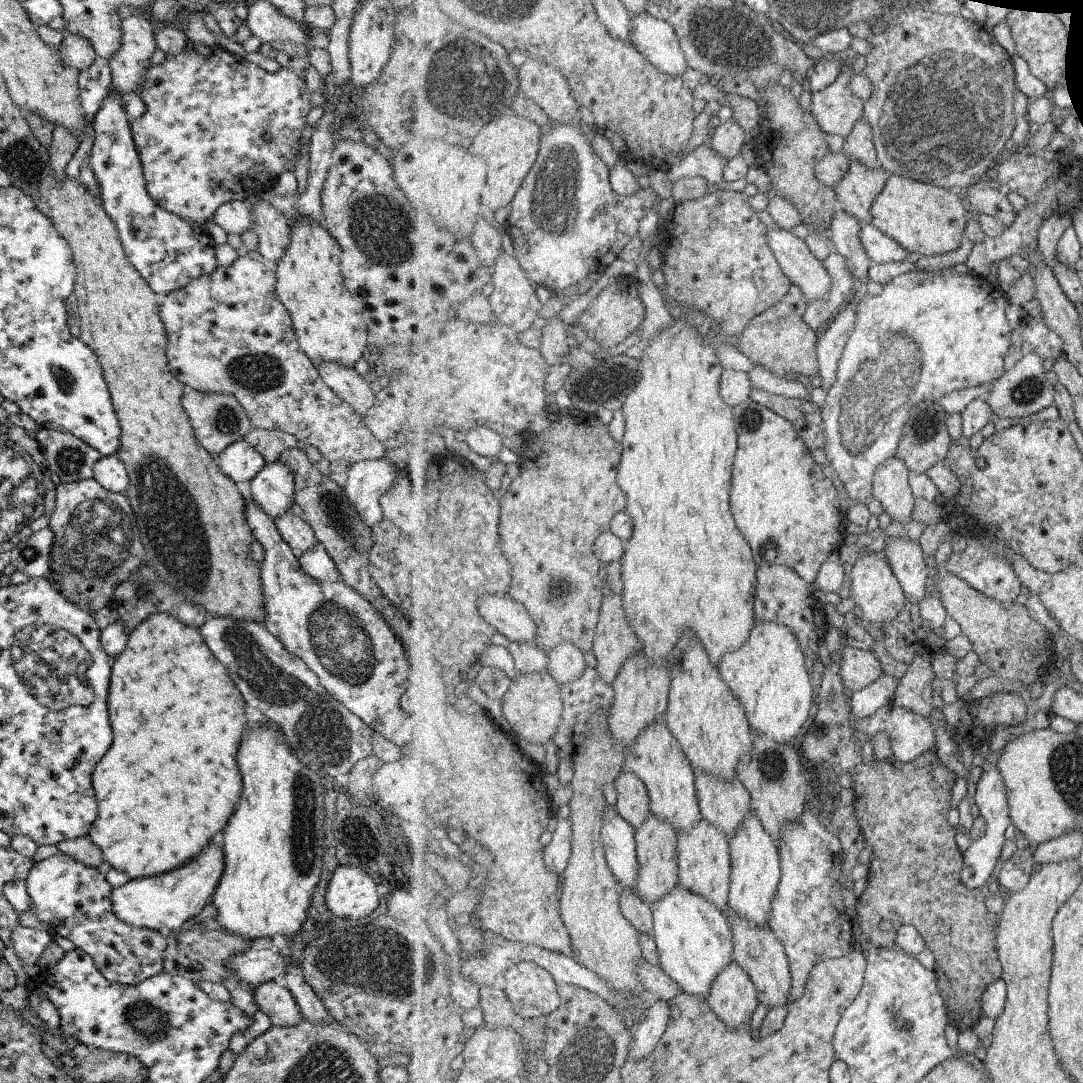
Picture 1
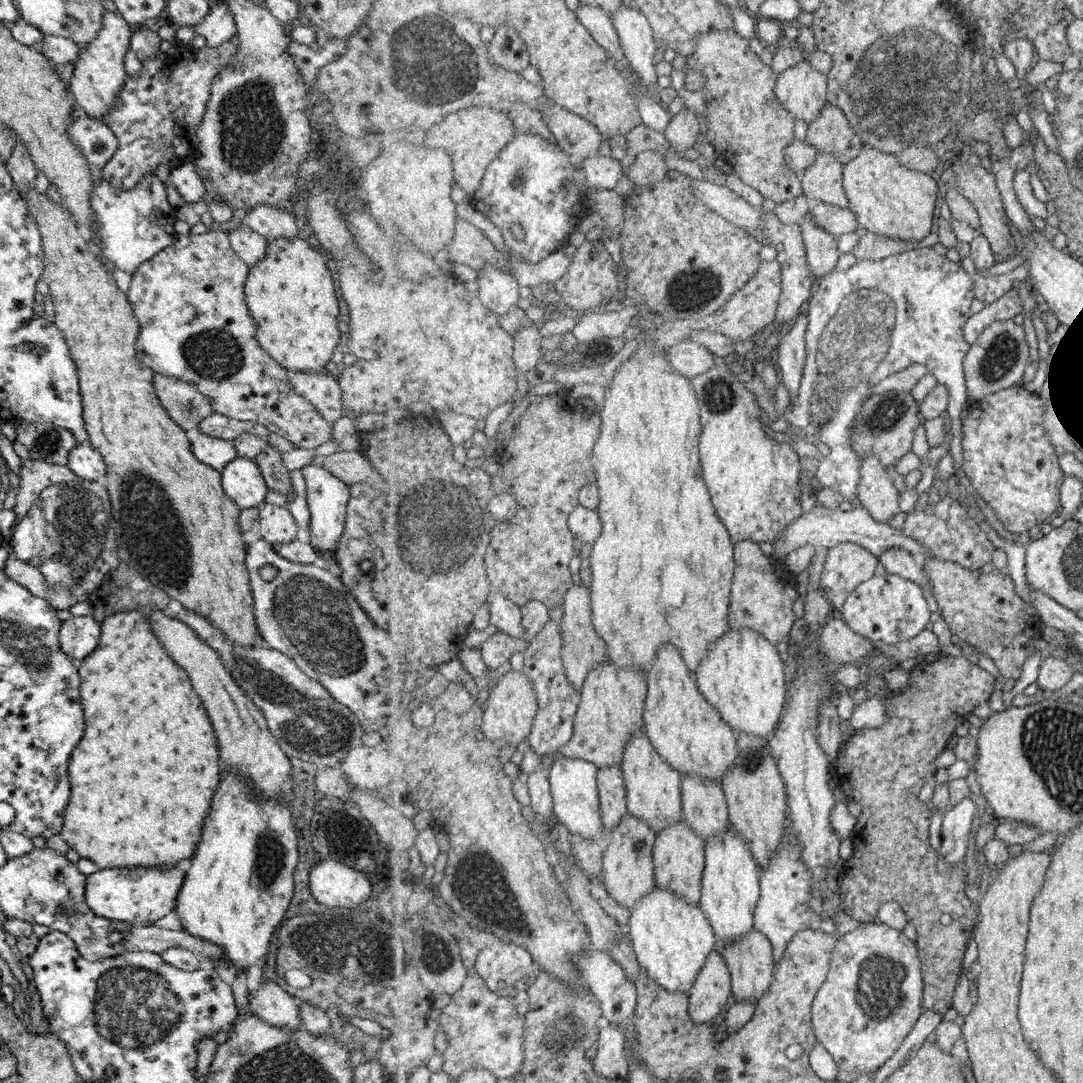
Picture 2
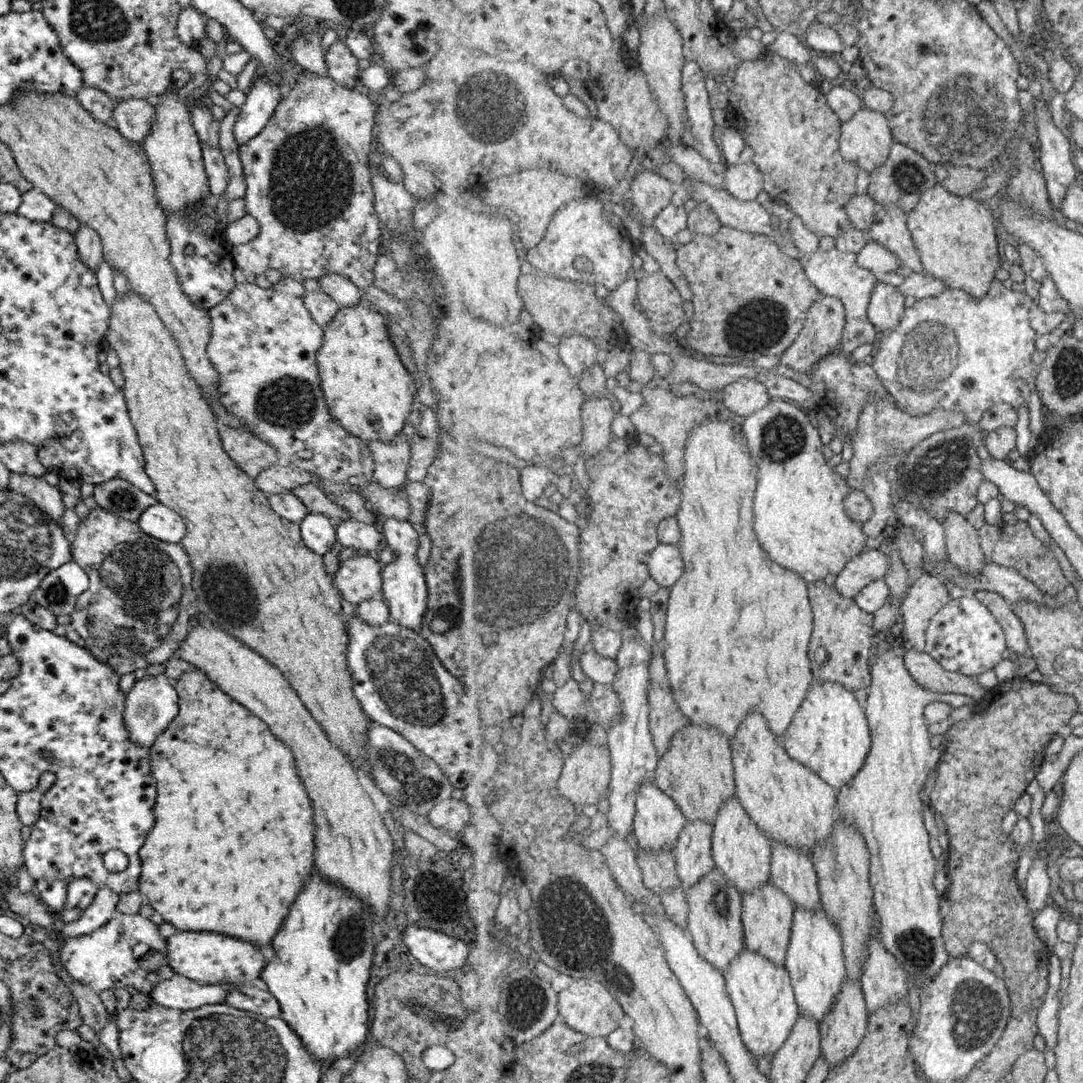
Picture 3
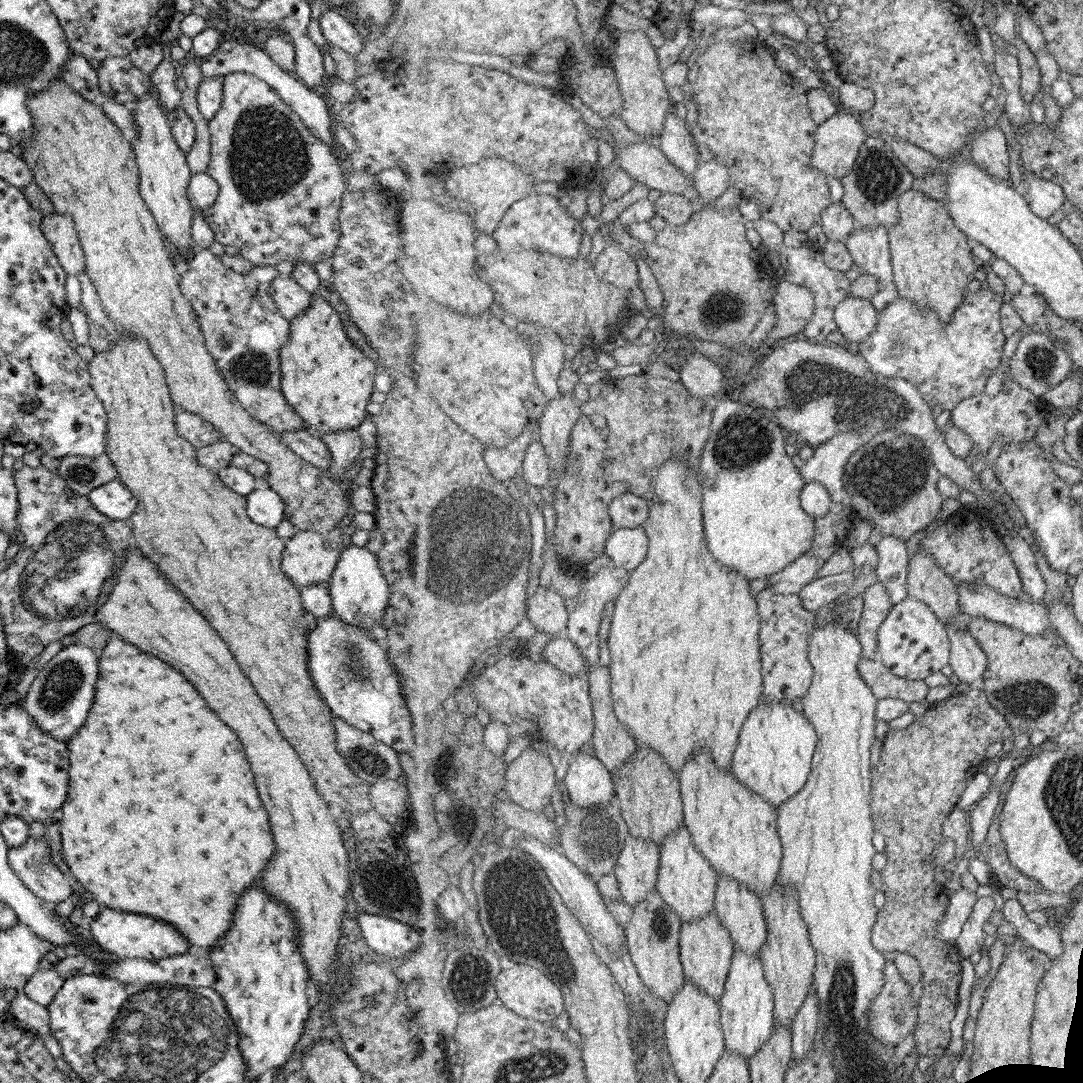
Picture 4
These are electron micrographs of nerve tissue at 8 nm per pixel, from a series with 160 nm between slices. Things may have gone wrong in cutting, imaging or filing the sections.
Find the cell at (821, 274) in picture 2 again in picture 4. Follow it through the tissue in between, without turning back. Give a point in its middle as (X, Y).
(857, 317)

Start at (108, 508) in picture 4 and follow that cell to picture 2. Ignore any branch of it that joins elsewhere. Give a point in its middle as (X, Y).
(83, 461)

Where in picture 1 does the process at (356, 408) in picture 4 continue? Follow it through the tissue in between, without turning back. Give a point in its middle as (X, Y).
(328, 325)

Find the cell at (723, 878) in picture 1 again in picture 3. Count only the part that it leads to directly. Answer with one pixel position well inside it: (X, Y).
(769, 915)

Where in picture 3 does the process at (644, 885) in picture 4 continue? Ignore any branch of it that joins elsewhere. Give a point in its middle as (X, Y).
(694, 854)

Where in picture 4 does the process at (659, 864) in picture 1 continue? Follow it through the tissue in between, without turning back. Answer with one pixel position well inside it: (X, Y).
(654, 936)

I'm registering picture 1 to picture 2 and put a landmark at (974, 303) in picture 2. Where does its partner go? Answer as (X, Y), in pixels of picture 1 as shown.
(1005, 335)

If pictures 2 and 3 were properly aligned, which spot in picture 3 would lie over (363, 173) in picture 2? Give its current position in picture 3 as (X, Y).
(429, 217)

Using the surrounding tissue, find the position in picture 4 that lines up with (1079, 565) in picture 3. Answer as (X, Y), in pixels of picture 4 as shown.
(1038, 571)

